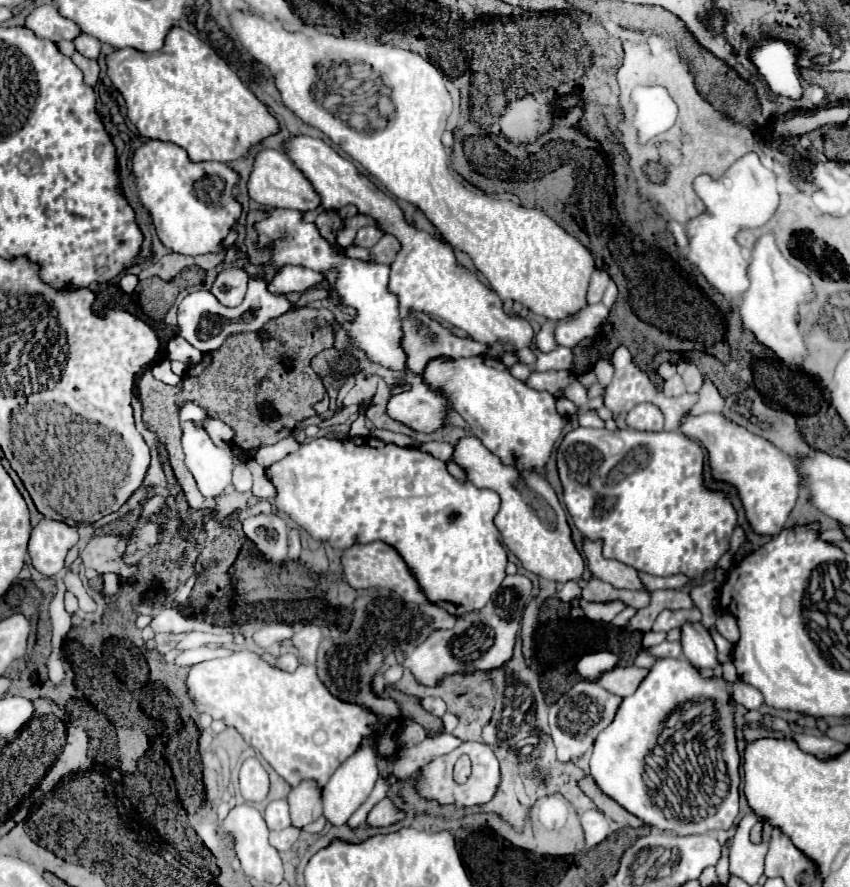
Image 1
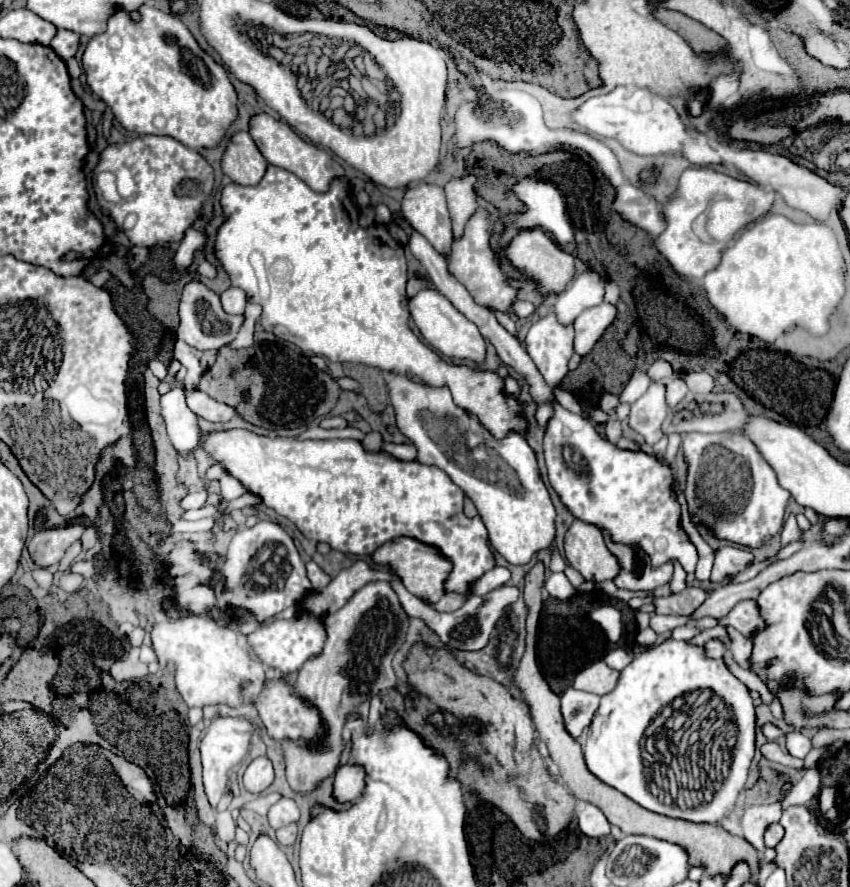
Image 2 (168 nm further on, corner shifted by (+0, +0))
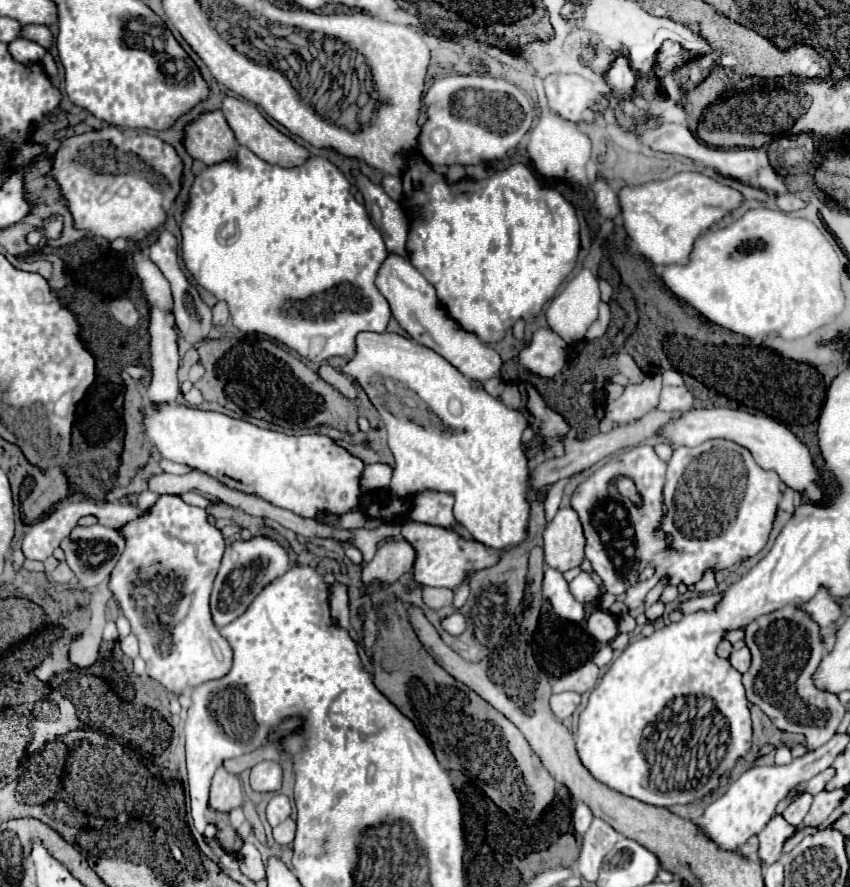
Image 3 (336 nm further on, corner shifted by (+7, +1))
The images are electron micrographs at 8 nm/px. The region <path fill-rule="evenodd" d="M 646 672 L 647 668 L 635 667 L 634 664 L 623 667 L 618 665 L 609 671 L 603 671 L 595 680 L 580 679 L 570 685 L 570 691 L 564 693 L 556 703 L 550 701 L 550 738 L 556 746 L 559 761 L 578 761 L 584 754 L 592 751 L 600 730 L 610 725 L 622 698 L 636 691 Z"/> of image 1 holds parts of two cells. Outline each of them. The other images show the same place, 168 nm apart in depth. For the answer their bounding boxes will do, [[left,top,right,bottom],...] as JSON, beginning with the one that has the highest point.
[[595,664,647,698],[548,679,622,762]]

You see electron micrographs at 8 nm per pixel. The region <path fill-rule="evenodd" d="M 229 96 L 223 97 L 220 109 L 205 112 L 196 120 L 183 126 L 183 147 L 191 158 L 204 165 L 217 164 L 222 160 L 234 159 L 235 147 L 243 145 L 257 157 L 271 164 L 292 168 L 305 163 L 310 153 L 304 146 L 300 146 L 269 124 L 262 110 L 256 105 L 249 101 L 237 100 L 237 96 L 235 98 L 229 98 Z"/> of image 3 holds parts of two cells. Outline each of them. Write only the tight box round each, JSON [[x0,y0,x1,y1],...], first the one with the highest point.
[[220,96,310,168],[183,109,238,165]]

